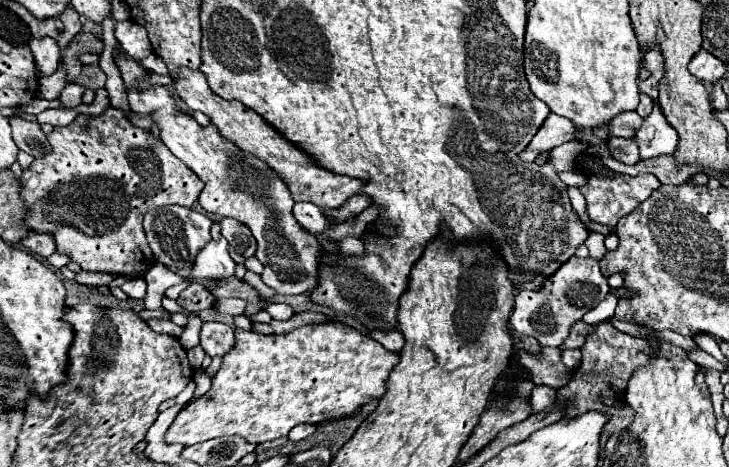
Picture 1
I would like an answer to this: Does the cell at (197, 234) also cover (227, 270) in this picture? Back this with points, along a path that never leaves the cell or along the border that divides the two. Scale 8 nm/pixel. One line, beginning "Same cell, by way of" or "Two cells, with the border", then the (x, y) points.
Two cells, with the border (189, 272), (191, 269), (193, 269), (193, 261), (196, 259), (197, 253), (211, 240), (211, 227), (213, 226), (213, 223)

